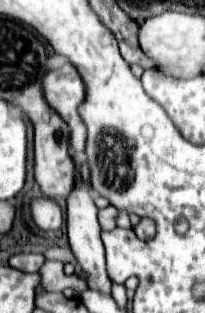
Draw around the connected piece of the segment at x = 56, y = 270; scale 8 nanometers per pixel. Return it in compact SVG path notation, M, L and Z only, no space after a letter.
M45 261L43 267L39 269L41 283L45 291L63 291L63 289L73 289L75 297L81 297L81 293L87 289L87 281L73 273L65 275L63 273L63 263L61 261Z

